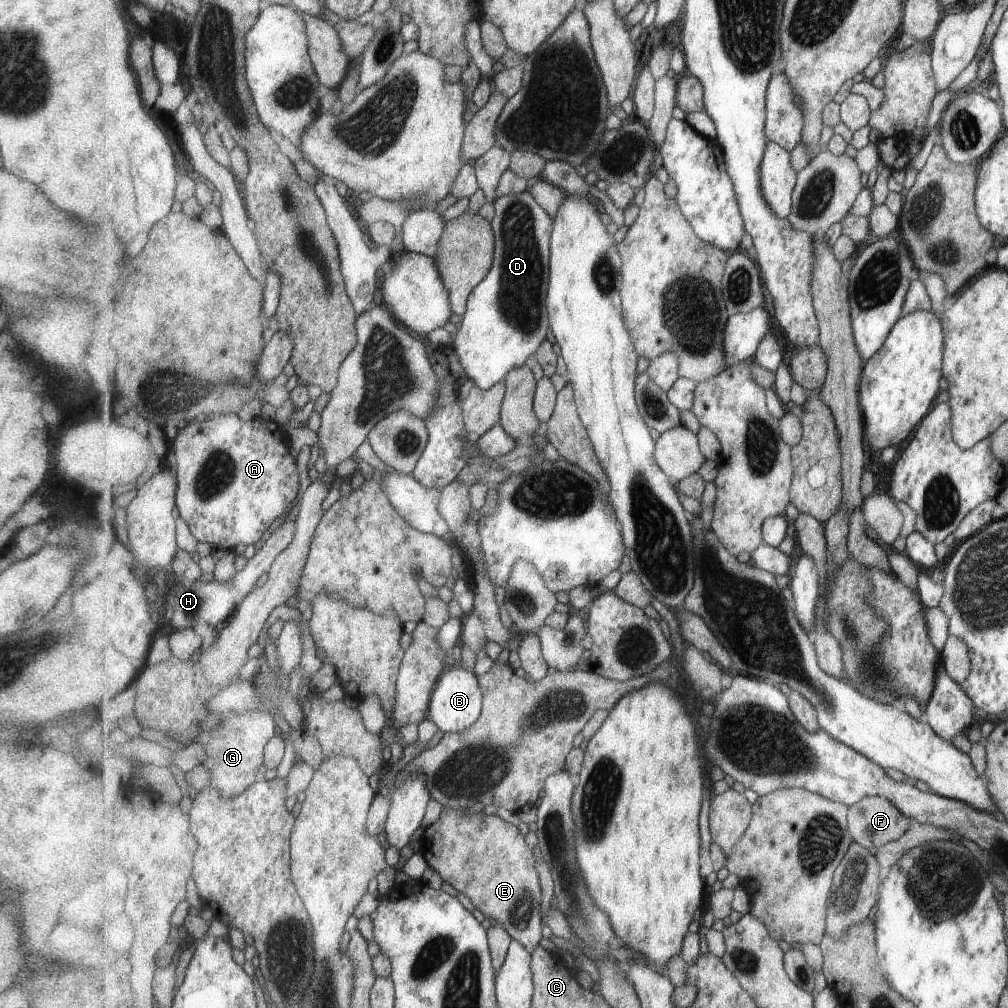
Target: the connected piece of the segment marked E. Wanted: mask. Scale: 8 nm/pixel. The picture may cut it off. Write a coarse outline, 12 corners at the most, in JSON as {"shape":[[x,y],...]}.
{"shape":[[444,807],[424,857],[531,950],[534,848],[496,815]]}

